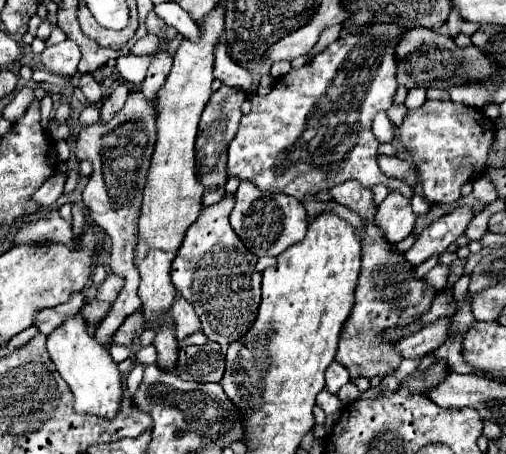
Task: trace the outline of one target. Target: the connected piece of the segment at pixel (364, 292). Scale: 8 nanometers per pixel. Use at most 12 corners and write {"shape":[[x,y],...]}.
{"shape":[[332,187],[358,213],[362,269],[334,359],[356,377],[398,369],[396,341],[432,287],[374,223],[370,189]]}

